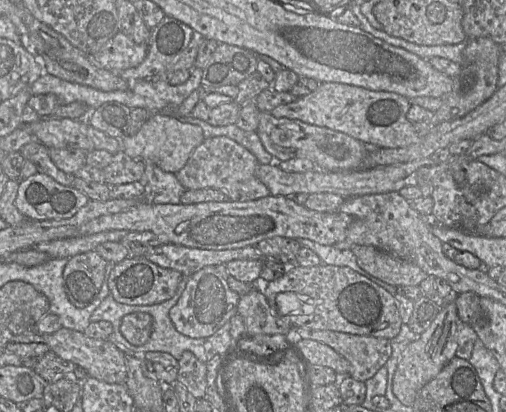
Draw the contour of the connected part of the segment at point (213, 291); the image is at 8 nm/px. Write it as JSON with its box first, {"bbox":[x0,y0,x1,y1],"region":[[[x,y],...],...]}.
{"bbox":[169,266,240,339],"region":[[[207,266],[187,278],[186,287],[178,302],[170,309],[169,317],[182,335],[206,339],[237,314],[239,299],[240,296],[229,288],[216,266]]]}

